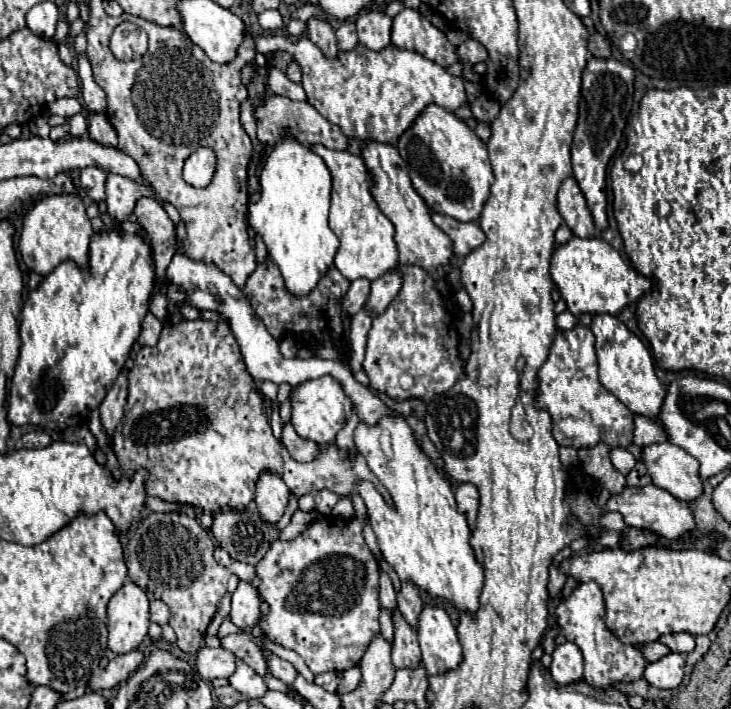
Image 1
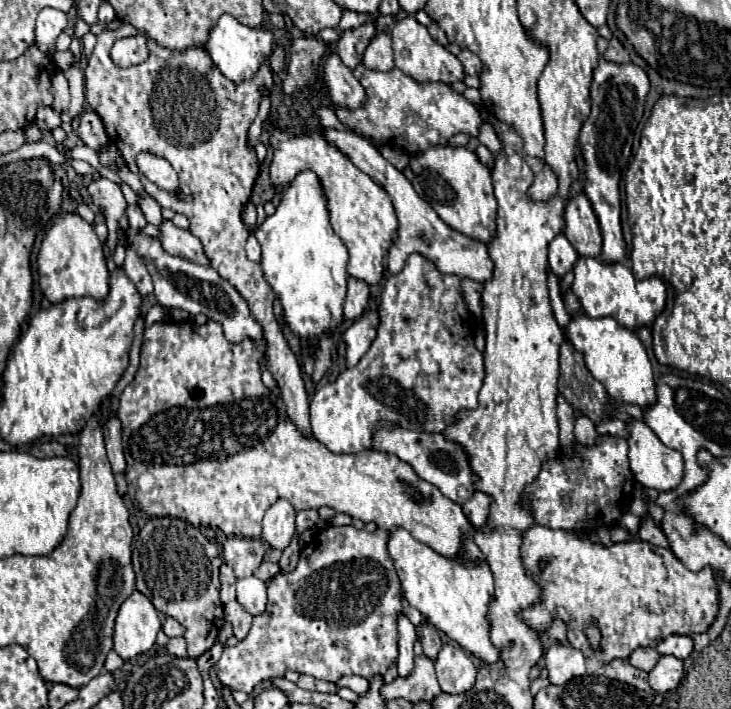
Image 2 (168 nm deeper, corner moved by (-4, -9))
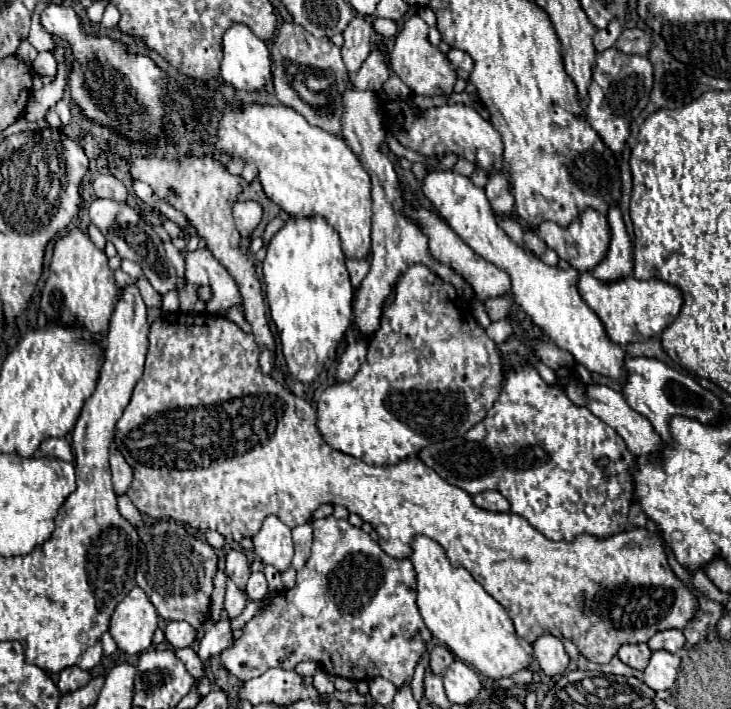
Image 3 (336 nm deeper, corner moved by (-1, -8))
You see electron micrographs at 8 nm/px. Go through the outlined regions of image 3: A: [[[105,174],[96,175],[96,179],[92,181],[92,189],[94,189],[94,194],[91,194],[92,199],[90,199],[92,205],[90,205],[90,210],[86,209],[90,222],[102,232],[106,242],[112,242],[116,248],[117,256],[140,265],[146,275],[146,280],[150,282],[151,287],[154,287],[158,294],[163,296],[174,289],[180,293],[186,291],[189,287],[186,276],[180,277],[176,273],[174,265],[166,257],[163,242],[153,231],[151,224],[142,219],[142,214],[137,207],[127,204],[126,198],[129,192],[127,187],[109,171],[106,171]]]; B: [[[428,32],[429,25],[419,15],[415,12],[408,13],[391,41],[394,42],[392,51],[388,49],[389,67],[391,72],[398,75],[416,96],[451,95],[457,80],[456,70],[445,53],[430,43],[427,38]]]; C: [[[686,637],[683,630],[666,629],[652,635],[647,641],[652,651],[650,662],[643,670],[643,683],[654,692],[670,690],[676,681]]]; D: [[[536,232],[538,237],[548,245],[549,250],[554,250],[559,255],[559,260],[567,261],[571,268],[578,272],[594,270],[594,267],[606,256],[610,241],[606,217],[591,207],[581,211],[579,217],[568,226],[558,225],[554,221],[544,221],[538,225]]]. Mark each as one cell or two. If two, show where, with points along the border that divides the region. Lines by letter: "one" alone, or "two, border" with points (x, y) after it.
A: two, border (92, 198), (104, 197), (122, 203), (125, 202)
B: one
C: two, border (652, 651), (663, 649), (679, 654)
D: one

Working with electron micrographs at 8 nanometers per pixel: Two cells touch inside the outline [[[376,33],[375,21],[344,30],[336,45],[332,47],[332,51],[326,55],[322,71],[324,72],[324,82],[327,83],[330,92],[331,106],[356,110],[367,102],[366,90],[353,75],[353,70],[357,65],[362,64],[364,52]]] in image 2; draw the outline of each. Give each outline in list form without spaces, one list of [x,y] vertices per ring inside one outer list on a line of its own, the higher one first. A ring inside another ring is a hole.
[[[375,21],[344,30],[336,45],[332,47],[332,52],[339,55],[343,64],[353,71],[357,65],[362,64],[364,52],[376,33]]]
[[[329,52],[324,60],[322,71],[324,82],[330,92],[331,106],[347,110],[361,108],[367,102],[366,90],[353,75],[353,71],[343,64],[339,55]]]

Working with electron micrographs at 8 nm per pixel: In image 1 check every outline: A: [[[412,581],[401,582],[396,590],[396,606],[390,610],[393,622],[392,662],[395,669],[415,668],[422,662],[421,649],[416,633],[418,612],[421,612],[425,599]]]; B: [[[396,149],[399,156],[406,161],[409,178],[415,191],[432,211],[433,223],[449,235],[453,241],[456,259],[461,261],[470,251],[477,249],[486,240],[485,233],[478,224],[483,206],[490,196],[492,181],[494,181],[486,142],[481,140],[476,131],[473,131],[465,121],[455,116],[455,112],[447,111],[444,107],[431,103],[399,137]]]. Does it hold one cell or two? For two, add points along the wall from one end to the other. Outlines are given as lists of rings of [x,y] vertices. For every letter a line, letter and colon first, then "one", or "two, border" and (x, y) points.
A: two, border (396, 606), (404, 618), (415, 629)
B: two, border (432, 213), (439, 212), (452, 215), (463, 221), (475, 220), (477, 222)

